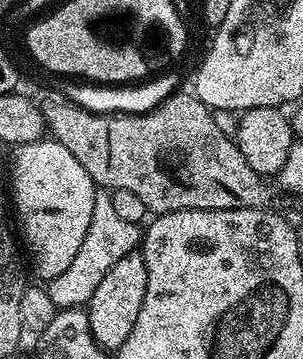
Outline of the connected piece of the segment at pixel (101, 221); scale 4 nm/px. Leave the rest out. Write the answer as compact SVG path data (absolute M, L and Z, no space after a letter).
M104 188L98 189L95 196L95 209L91 211L91 224L87 228L87 236L83 236L83 244L80 246L75 260L71 260L71 265L47 284L51 304L55 304L62 310L84 307L91 300L95 288L99 288L103 276L107 276L107 271L118 260L123 260L123 256L127 256L131 251L138 249L142 242L142 227L123 220L114 211L110 191Z

